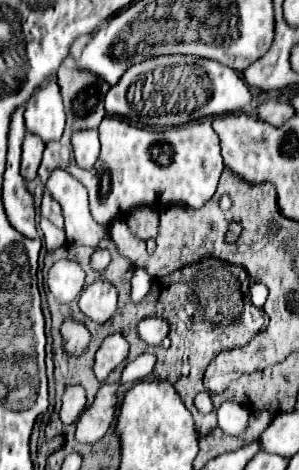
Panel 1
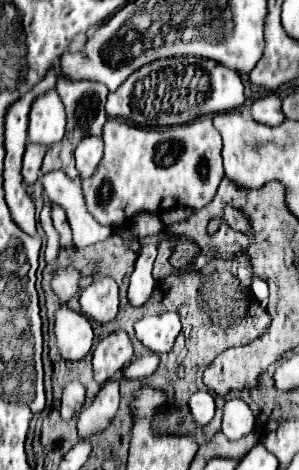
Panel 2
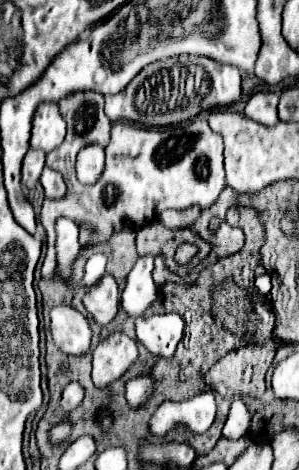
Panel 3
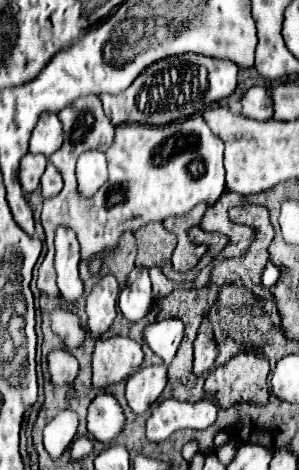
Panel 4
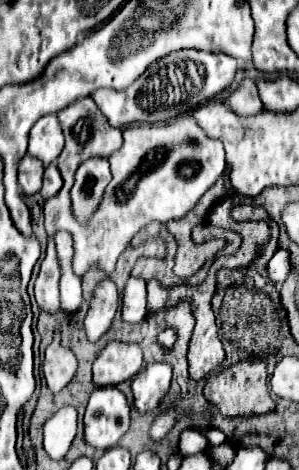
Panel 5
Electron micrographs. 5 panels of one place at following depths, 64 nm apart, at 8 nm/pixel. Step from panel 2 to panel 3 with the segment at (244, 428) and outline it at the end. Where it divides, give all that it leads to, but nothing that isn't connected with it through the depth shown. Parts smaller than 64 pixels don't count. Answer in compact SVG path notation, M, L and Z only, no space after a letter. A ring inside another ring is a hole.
M240 398L232 400L230 414L228 414L228 420L226 420L224 430L222 430L224 438L230 438L230 440L242 438L248 432L248 424L250 424L250 412L246 410L244 402Z

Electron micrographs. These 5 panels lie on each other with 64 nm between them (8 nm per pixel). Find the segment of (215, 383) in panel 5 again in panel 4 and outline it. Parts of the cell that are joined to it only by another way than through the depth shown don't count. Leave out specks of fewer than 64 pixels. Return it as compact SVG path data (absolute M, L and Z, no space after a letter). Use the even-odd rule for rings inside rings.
M246 352L246 354L238 354L236 358L232 358L226 366L216 368L212 372L212 378L206 380L204 390L206 394L214 400L218 400L220 408L232 408L238 402L248 402L248 404L266 404L268 402L268 384L266 384L266 364L268 360L262 356L254 356L254 352Z

